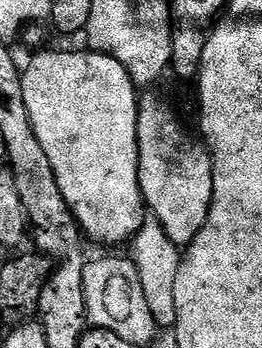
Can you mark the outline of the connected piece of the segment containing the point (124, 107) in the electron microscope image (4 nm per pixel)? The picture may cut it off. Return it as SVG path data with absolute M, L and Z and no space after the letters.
M43 48L39 54L23 70L23 87L25 88L25 108L29 108L29 120L33 124L33 132L37 132L37 140L41 140L41 148L49 155L49 164L53 164L53 172L57 176L57 184L61 188L61 196L65 196L65 204L73 212L73 216L79 222L80 231L88 239L95 242L104 242L107 246L119 246L130 243L131 239L145 221L145 203L143 193L139 187L139 149L137 148L137 114L139 112L139 94L134 80L125 72L117 60L113 60L104 54L97 54L90 49L83 50L47 50Z

